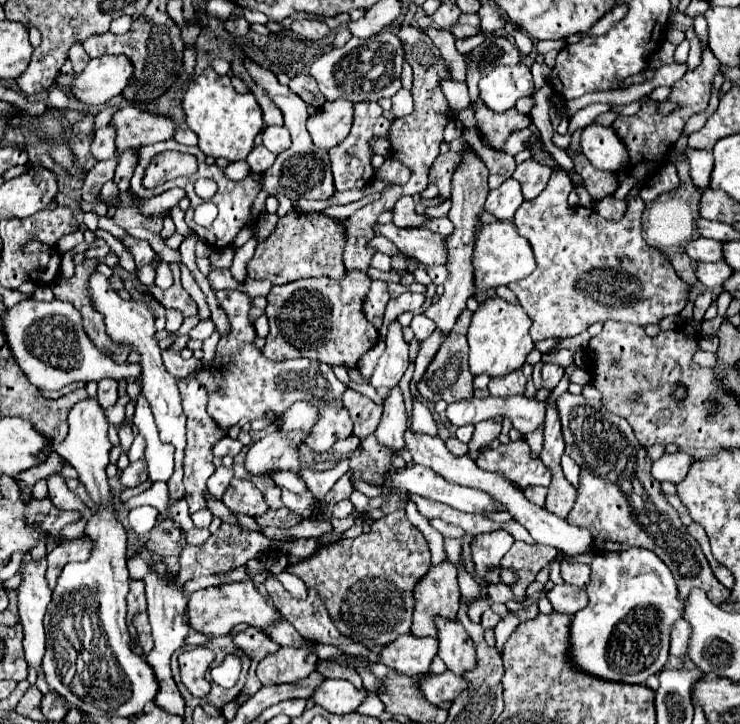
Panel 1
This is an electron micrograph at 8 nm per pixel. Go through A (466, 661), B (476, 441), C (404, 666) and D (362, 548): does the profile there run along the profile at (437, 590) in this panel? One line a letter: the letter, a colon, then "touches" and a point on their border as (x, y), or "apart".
A: touches (442, 616)
B: apart
C: touches (422, 636)
D: touches (414, 599)

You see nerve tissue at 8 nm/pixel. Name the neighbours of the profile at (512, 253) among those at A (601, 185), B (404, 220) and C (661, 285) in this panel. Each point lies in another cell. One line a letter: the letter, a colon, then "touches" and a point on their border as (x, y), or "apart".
A: apart
B: apart
C: touches (530, 248)

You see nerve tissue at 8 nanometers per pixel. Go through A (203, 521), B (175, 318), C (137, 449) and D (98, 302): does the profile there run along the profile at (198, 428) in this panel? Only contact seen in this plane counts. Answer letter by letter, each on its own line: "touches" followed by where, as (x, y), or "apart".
A: touches (198, 510)
B: apart
C: apart
D: touches (185, 437)

